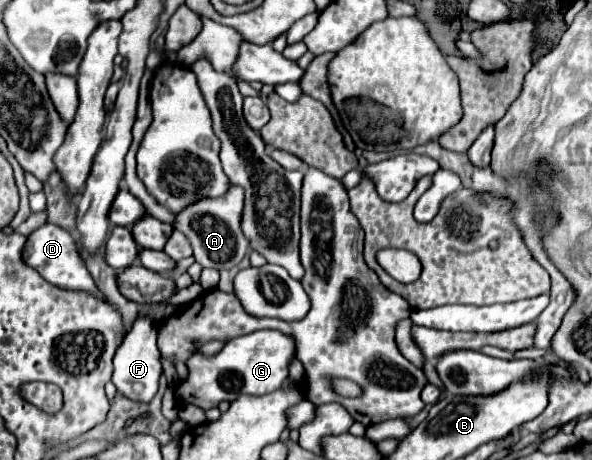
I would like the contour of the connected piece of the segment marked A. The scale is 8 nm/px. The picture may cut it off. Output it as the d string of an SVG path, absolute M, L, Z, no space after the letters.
M231 186L229 194L225 194L225 198L205 198L205 202L195 202L193 206L189 206L189 210L183 210L181 214L177 214L177 224L175 228L181 230L191 246L193 246L193 254L195 260L203 266L203 268L217 268L217 270L227 270L237 266L243 256L247 254L247 242L245 236L241 234L241 202L243 202L243 194L239 190L239 186Z

